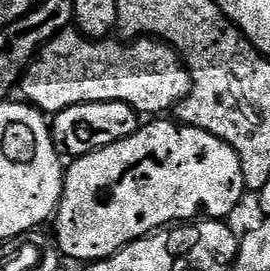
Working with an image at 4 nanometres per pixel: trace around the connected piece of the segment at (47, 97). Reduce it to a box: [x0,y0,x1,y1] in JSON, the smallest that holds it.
[19,30,193,114]

